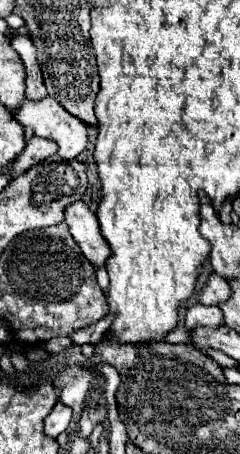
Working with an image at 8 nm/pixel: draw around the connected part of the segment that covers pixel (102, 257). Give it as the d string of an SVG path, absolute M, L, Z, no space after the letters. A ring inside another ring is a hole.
M82 200L66 208L66 224L70 226L70 234L82 248L84 256L94 266L106 266L106 258L112 250L108 248L108 242L104 242L96 214Z

